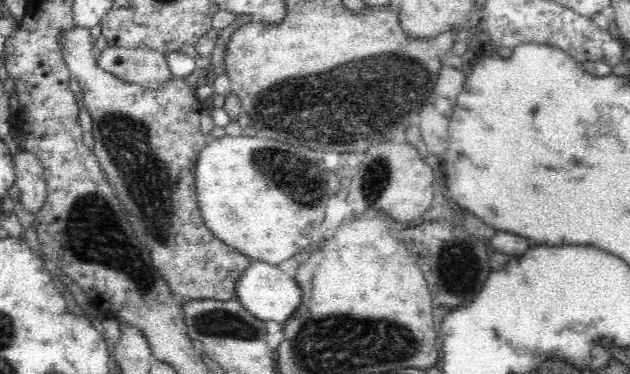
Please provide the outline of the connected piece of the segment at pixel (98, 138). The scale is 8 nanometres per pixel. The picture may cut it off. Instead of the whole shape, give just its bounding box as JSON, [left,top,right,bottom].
[57,26,252,302]

